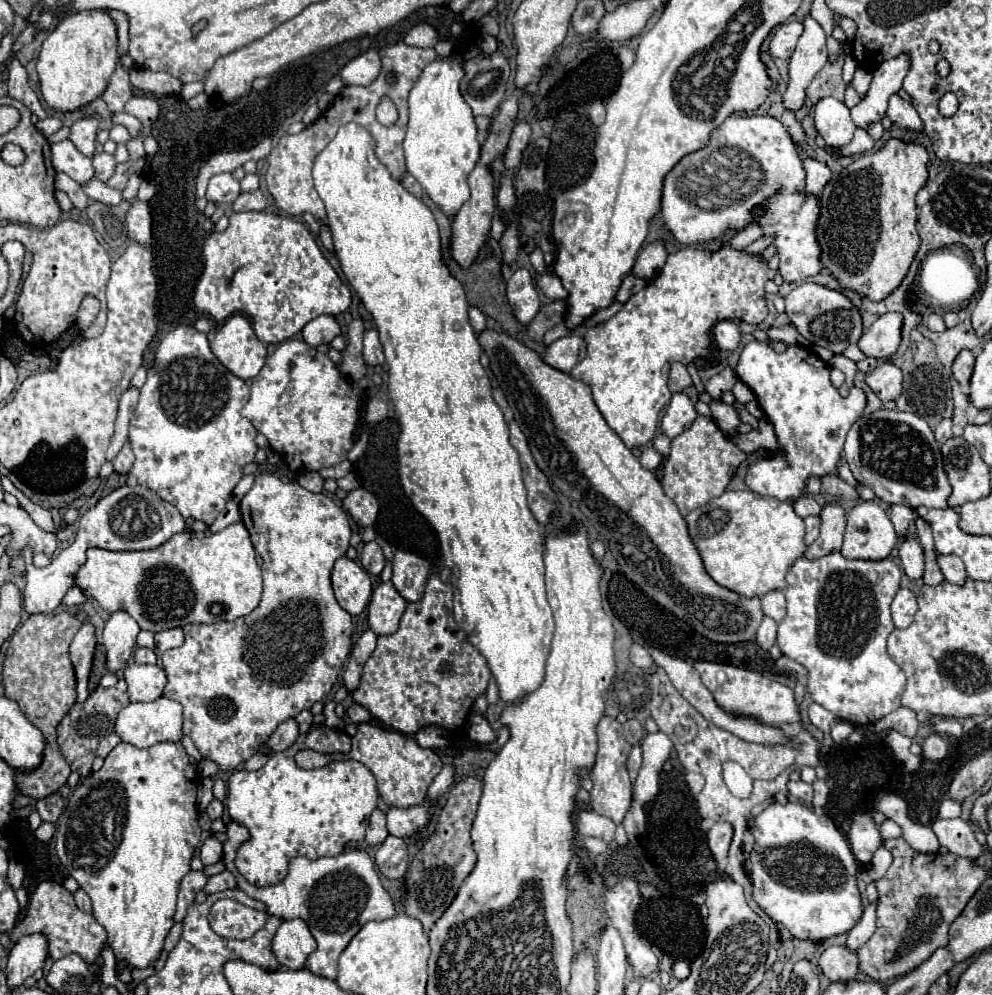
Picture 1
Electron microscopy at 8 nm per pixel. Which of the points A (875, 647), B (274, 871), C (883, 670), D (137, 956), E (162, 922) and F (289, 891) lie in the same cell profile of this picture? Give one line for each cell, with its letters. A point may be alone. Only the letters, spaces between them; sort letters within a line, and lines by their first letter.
A C
B
D E
F

